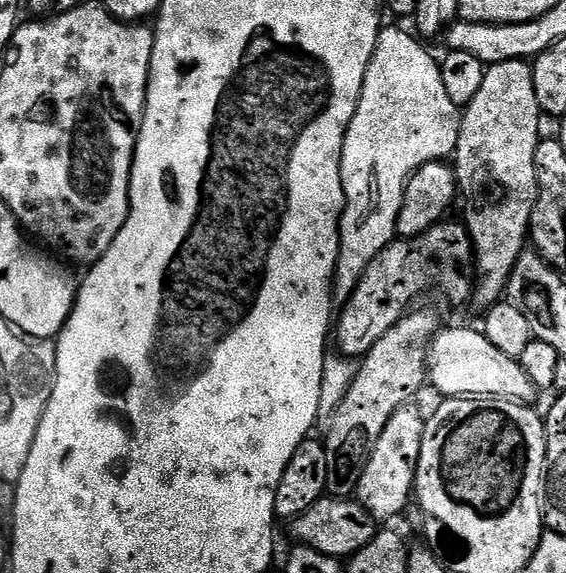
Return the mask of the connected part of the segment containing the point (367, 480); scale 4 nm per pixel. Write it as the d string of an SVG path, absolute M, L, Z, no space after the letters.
M407 403L388 419L388 427L380 439L376 439L376 447L368 459L368 467L364 467L364 475L360 475L360 483L356 487L357 504L363 505L374 520L379 523L390 523L393 517L398 517L406 509L406 504L411 504L414 493L414 483L418 475L418 460L422 436L426 430L427 418L422 417L418 409L413 409L413 404Z

